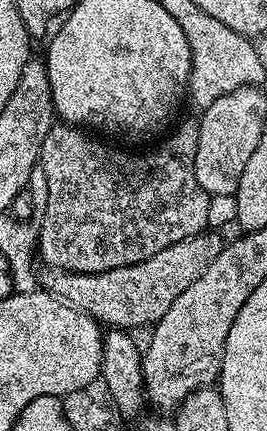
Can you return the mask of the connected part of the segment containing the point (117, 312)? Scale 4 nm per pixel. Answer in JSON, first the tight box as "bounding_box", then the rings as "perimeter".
{"bounding_box":[40,229,224,328],"perimeter":[[[207,229],[184,241],[176,241],[176,245],[168,245],[168,249],[160,249],[160,253],[148,257],[148,261],[108,269],[104,273],[72,273],[58,267],[46,267],[40,275],[40,287],[107,328],[149,328],[158,323],[160,317],[168,313],[172,301],[176,301],[176,297],[180,297],[192,281],[198,280],[216,257],[220,257],[224,239],[218,235],[221,234],[217,230]]]}

